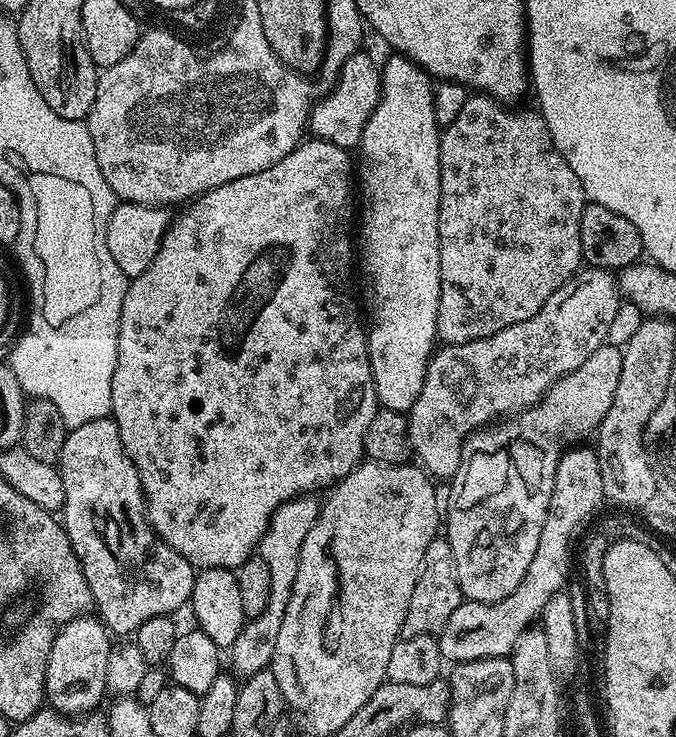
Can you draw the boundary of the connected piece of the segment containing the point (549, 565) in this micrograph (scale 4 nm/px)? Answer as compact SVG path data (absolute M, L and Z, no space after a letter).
M572 446L560 454L558 470L554 474L554 494L550 494L550 510L546 514L546 522L542 522L538 550L534 550L534 562L530 562L526 578L518 582L518 590L514 590L514 594L506 594L506 598L493 604L473 600L461 602L438 633L440 655L445 661L452 660L453 665L458 665L465 664L467 660L511 657L518 638L522 638L524 631L543 617L546 602L565 587L568 567L574 564L572 543L577 543L576 535L581 531L580 536L593 523L592 515L599 510L600 504L605 503L596 453L591 447L580 447L584 446Z

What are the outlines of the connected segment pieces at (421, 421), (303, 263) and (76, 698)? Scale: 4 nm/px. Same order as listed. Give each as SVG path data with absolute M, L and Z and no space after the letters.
M584 266L550 294L534 318L506 326L490 338L437 347L428 361L422 394L407 413L408 447L419 467L437 481L451 478L460 465L462 446L473 432L534 407L562 377L578 370L601 348L620 304L617 277L607 268Z
M308 138L301 143L286 158L274 162L266 170L258 170L254 174L246 174L246 178L234 178L234 182L226 182L222 186L212 188L204 195L195 197L187 205L188 208L180 217L173 219L168 226L168 233L162 238L162 246L158 254L154 254L154 262L146 266L142 274L131 277L126 298L122 298L122 318L118 326L118 362L114 366L114 382L112 383L112 415L111 419L120 425L120 433L124 436L124 449L126 454L134 462L138 470L140 486L144 491L144 503L148 514L148 522L152 529L159 534L162 540L172 547L186 562L190 562L197 570L206 568L230 568L238 569L246 558L250 558L257 551L262 534L280 504L294 499L296 496L315 493L316 487L331 489L339 484L346 474L355 470L356 465L361 463L364 456L364 435L370 426L377 410L376 391L374 390L374 378L370 370L370 358L368 357L368 338L365 325L360 325L362 312L356 309L356 300L352 297L352 272L354 276L354 220L352 224L352 192L354 196L354 160L350 157L349 149L334 146L329 140Z
M91 615L79 616L58 633L50 650L50 662L46 666L44 683L47 703L55 711L73 717L92 714L99 709L96 707L103 702L108 692L106 662L110 659L112 645L108 629Z

